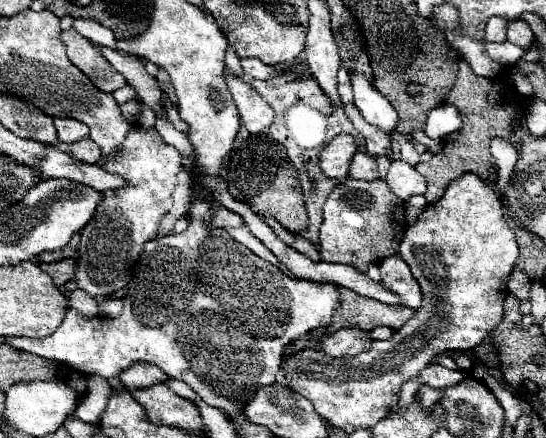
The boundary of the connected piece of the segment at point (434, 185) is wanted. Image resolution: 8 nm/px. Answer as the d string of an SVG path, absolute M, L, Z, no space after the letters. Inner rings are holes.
M460 60L460 70L456 76L456 84L448 94L448 104L452 104L460 118L462 118L462 128L458 132L448 134L442 140L444 152L438 156L432 156L430 162L422 162L416 166L416 170L428 180L428 192L424 194L426 200L432 204L436 200L442 198L444 190L448 188L448 184L452 180L456 180L458 176L466 174L466 172L474 172L480 178L490 178L490 170L494 166L494 158L490 154L490 140L492 138L502 138L514 144L514 120L516 120L516 112L522 110L524 102L528 98L522 98L522 94L516 92L514 82L512 82L512 66L506 66L498 76L494 78L484 78L474 74L474 70L470 68L470 64L466 60ZM492 92L500 94L500 100L496 104L488 102L488 96Z

